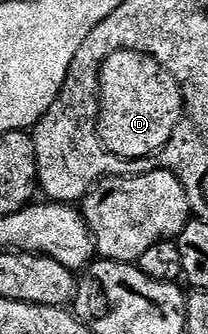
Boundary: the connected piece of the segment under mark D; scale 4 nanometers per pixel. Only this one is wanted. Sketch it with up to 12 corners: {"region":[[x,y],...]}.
{"region":[[150,55],[98,73],[96,130],[116,157],[157,156],[182,86]]}

